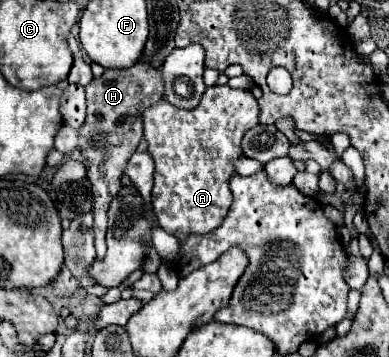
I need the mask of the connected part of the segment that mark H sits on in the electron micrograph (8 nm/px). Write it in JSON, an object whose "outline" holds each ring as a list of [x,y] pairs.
{"outline":[[[138,60],[132,68],[106,70],[100,78],[94,78],[86,86],[86,122],[78,128],[78,148],[88,168],[88,180],[94,194],[94,240],[96,252],[102,258],[106,254],[106,230],[108,230],[108,208],[122,190],[122,176],[130,156],[136,152],[142,140],[142,112],[156,104],[164,96],[164,82],[160,70]]]}

